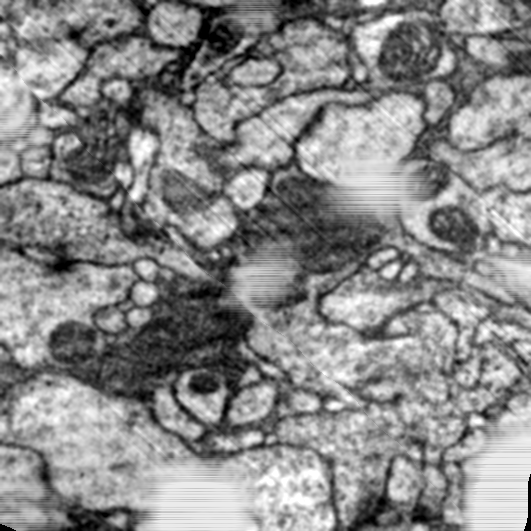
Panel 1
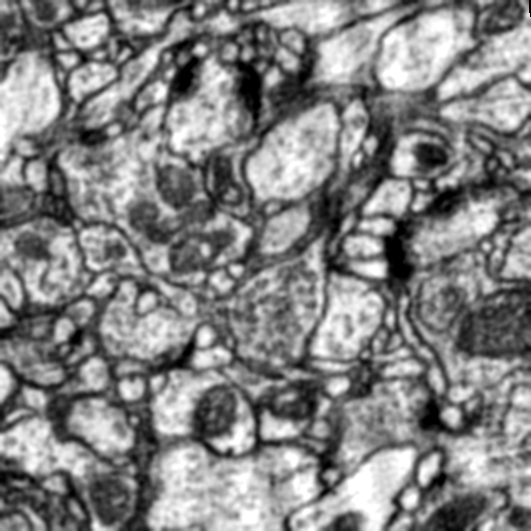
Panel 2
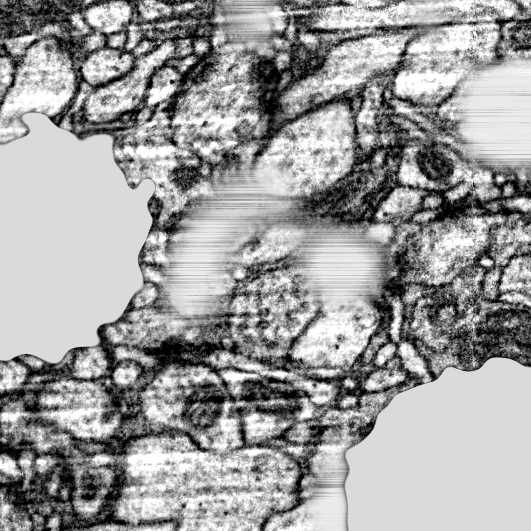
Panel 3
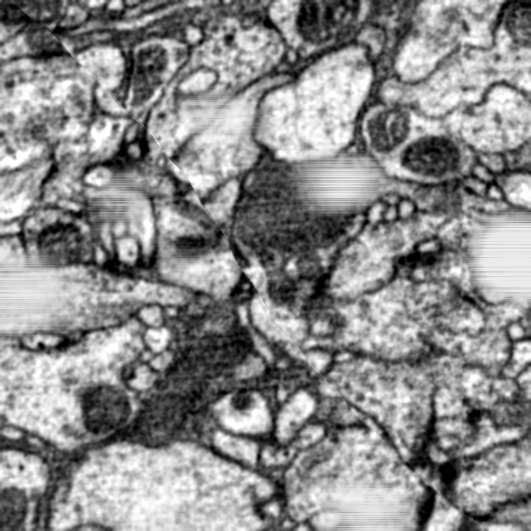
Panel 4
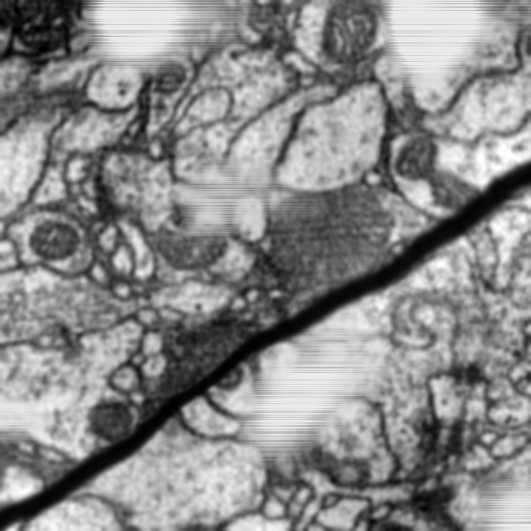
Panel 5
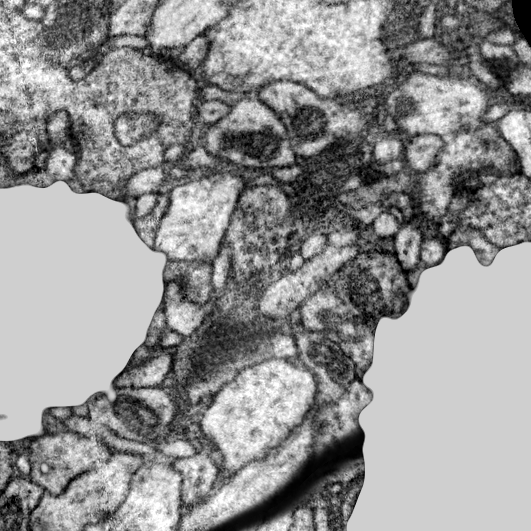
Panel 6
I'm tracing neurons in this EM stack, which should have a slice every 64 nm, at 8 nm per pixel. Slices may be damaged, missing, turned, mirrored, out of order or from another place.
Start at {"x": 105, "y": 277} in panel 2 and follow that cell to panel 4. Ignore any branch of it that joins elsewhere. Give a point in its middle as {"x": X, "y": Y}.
{"x": 128, "y": 250}

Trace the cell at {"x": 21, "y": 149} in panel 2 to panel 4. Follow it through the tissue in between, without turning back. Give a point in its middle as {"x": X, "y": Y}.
{"x": 101, "y": 177}

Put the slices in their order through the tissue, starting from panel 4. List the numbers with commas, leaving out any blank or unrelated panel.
4, 1, 5, 6, 3, 2

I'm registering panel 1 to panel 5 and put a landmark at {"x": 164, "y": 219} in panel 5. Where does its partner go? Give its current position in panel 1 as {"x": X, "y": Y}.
{"x": 171, "y": 155}

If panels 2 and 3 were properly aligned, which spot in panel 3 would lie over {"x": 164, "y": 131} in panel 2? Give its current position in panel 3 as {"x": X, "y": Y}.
{"x": 175, "y": 123}

